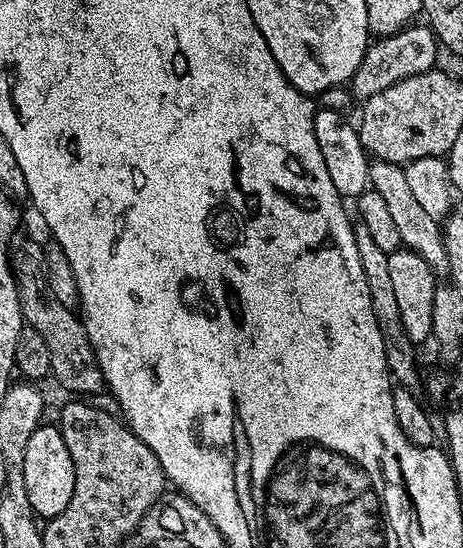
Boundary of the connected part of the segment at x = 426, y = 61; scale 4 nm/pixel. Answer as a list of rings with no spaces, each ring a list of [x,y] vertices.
[[[410,24],[404,30],[370,41],[367,52],[351,79],[353,94],[358,100],[375,96],[383,92],[383,88],[391,88],[391,84],[399,84],[399,80],[407,80],[407,76],[419,76],[438,65],[439,43],[433,35],[433,29],[427,24],[417,25]]]

